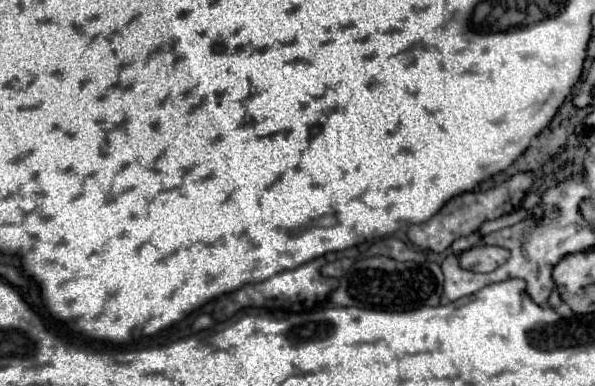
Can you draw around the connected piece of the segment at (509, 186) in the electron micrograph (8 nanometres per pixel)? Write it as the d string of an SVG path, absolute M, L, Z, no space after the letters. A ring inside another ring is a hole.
M519 172L515 176L511 176L509 180L505 180L503 184L495 186L495 188L489 188L485 192L465 192L461 196L455 196L451 198L441 210L439 214L435 214L431 220L423 222L423 224L415 224L415 226L409 226L407 228L407 238L419 246L421 250L431 250L431 252L443 252L445 248L451 246L453 240L457 240L459 236L467 236L475 230L479 230L479 226L485 222L485 220L493 220L493 218L499 218L503 214L509 214L513 210L517 210L521 206L521 200L523 196L527 194L527 190L531 188L531 174L527 172Z

